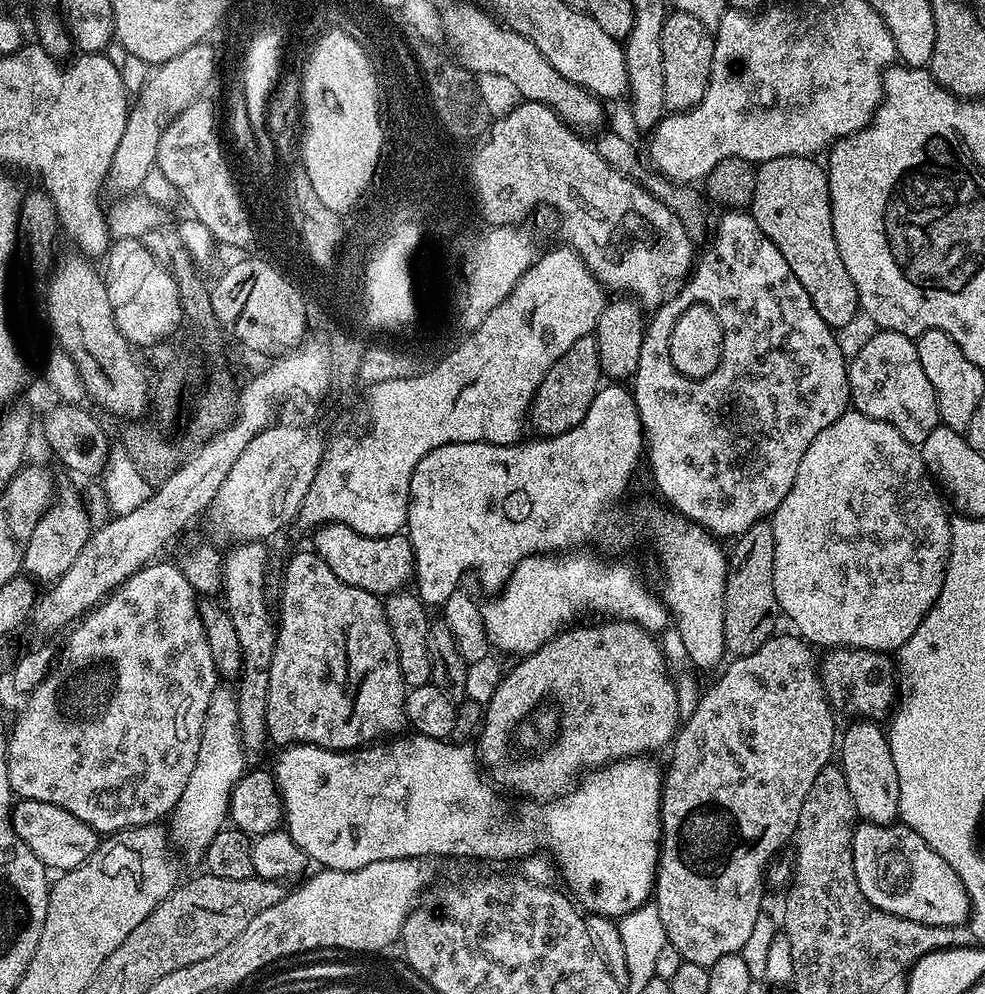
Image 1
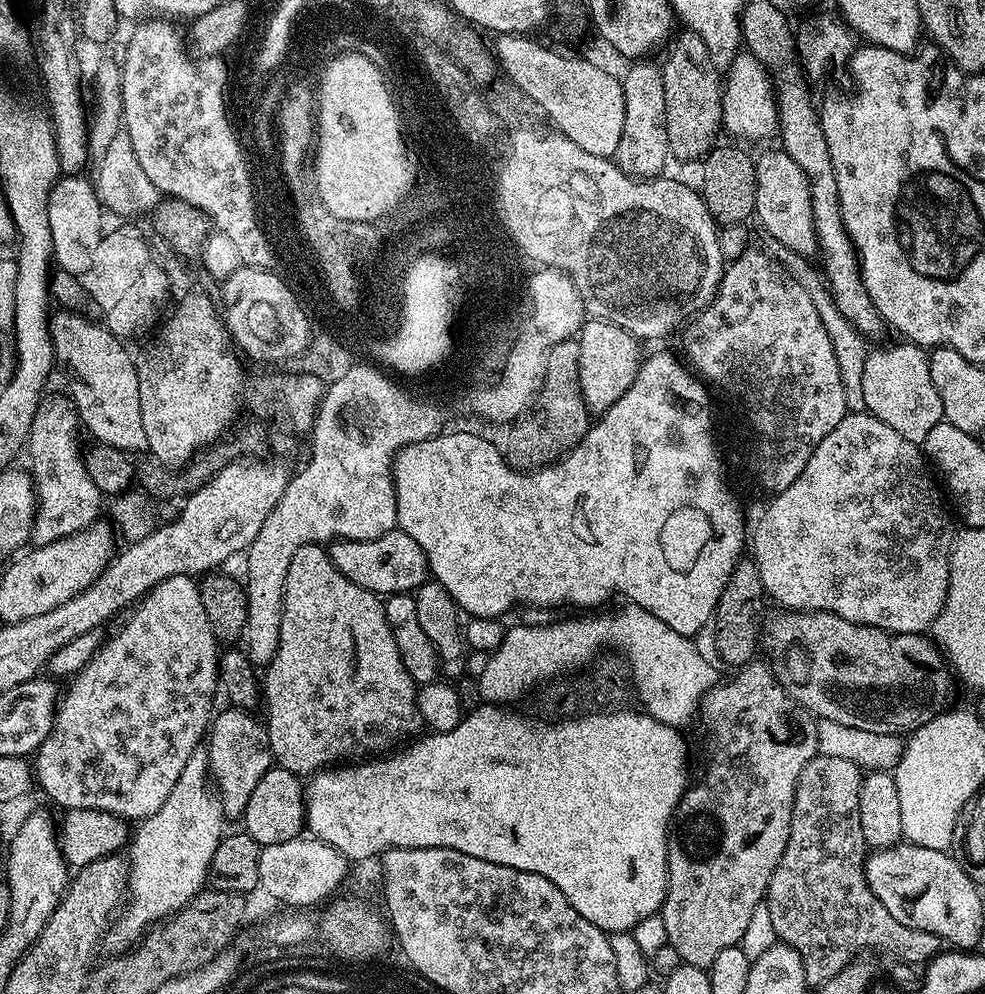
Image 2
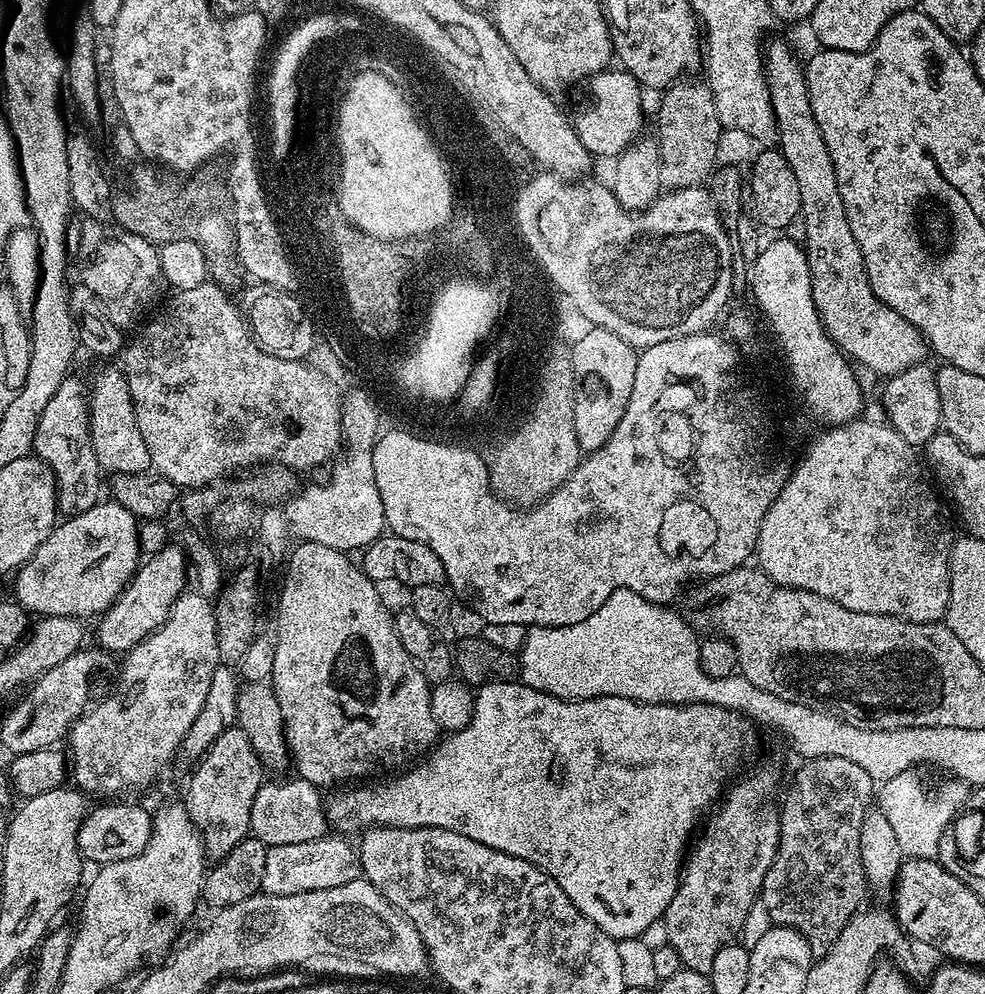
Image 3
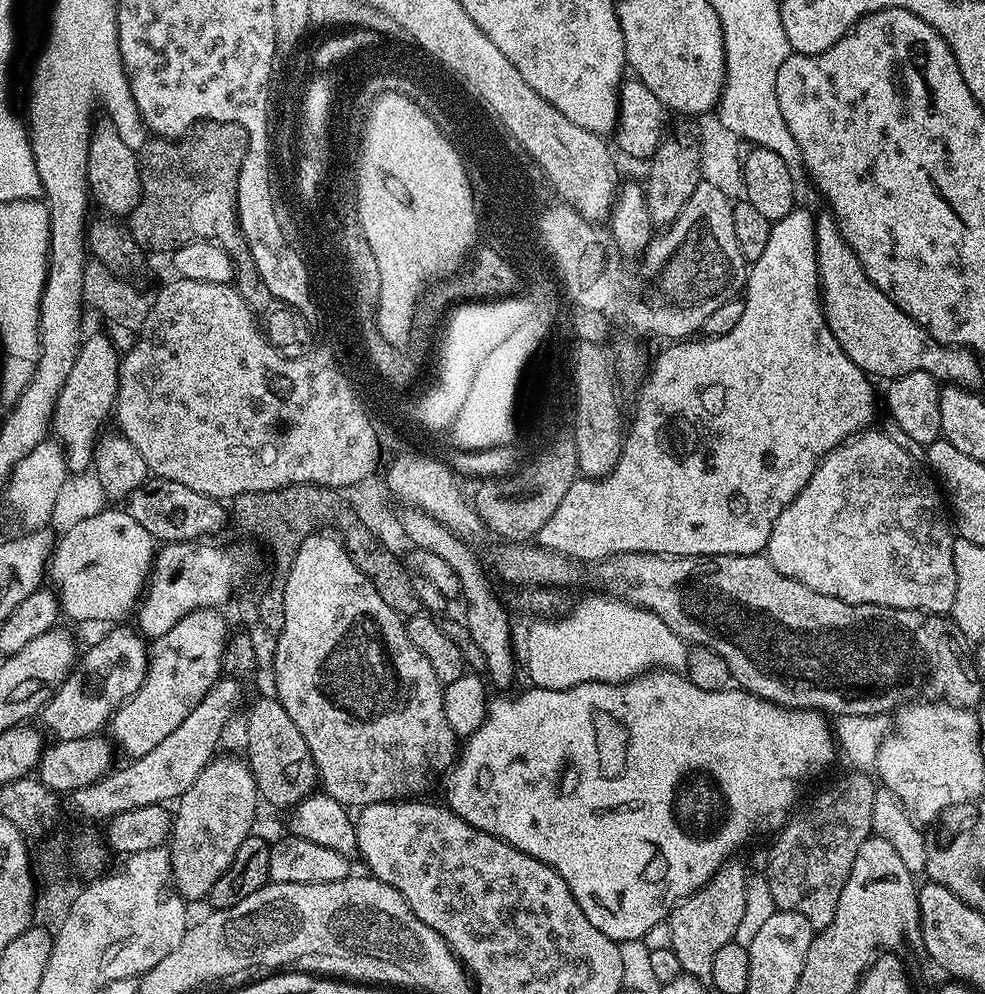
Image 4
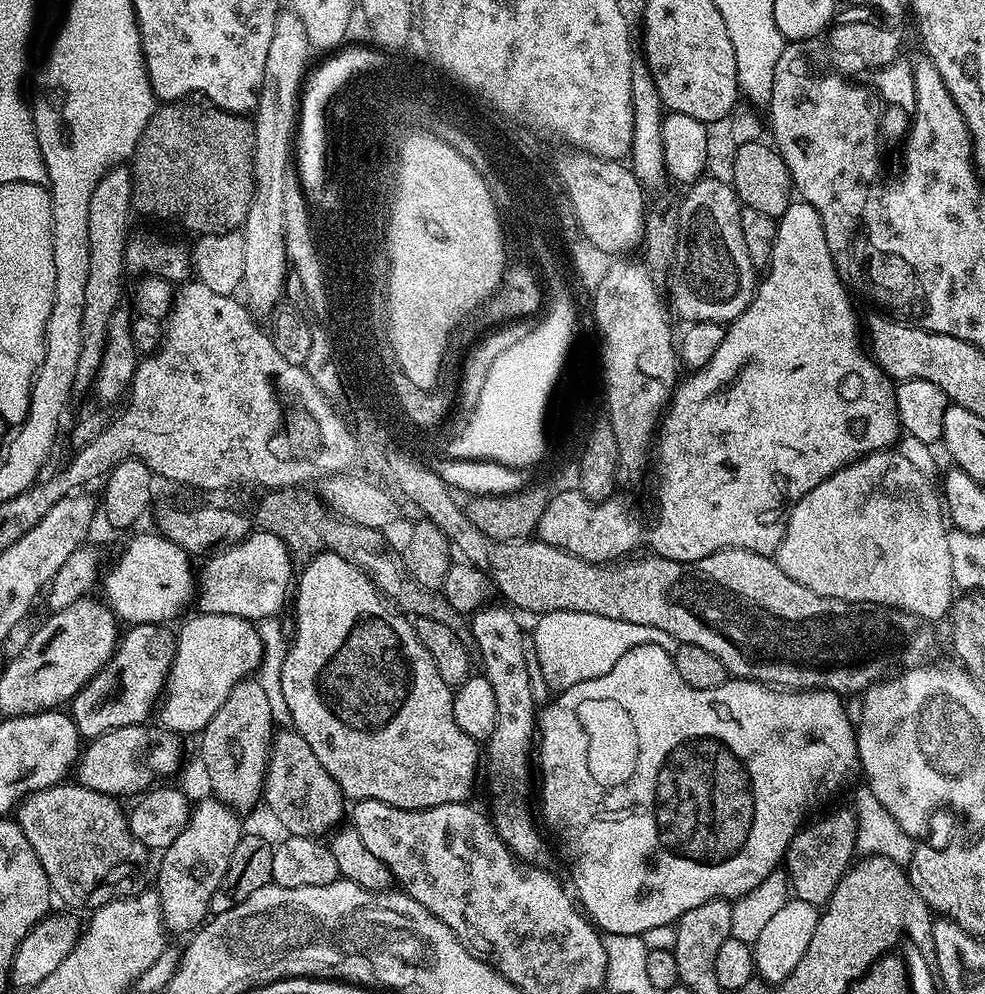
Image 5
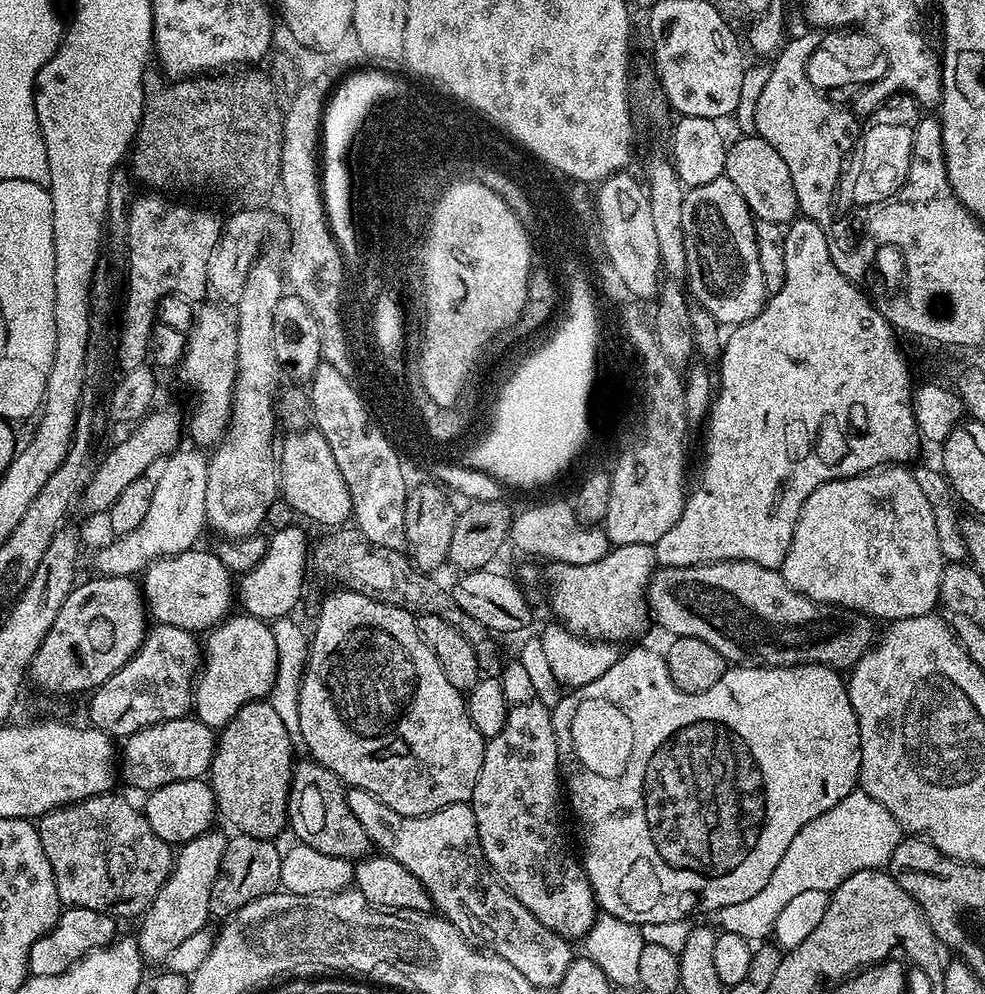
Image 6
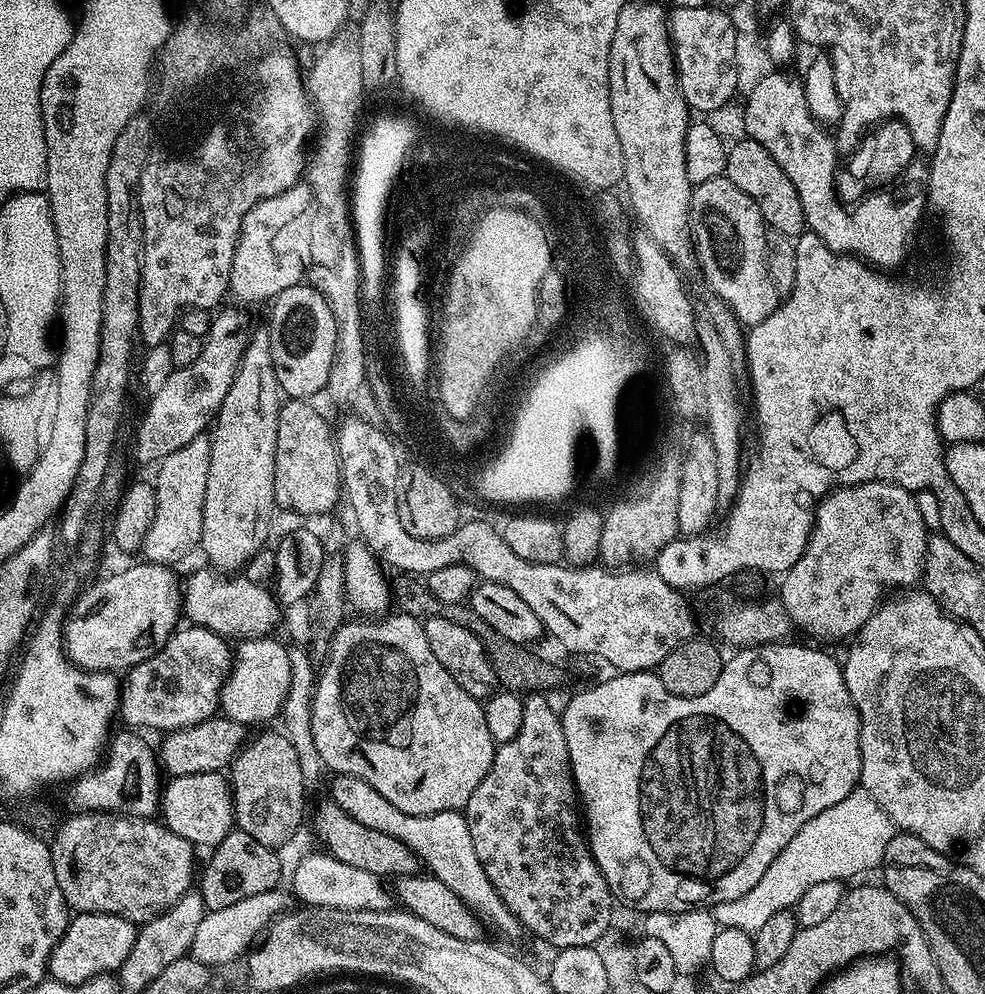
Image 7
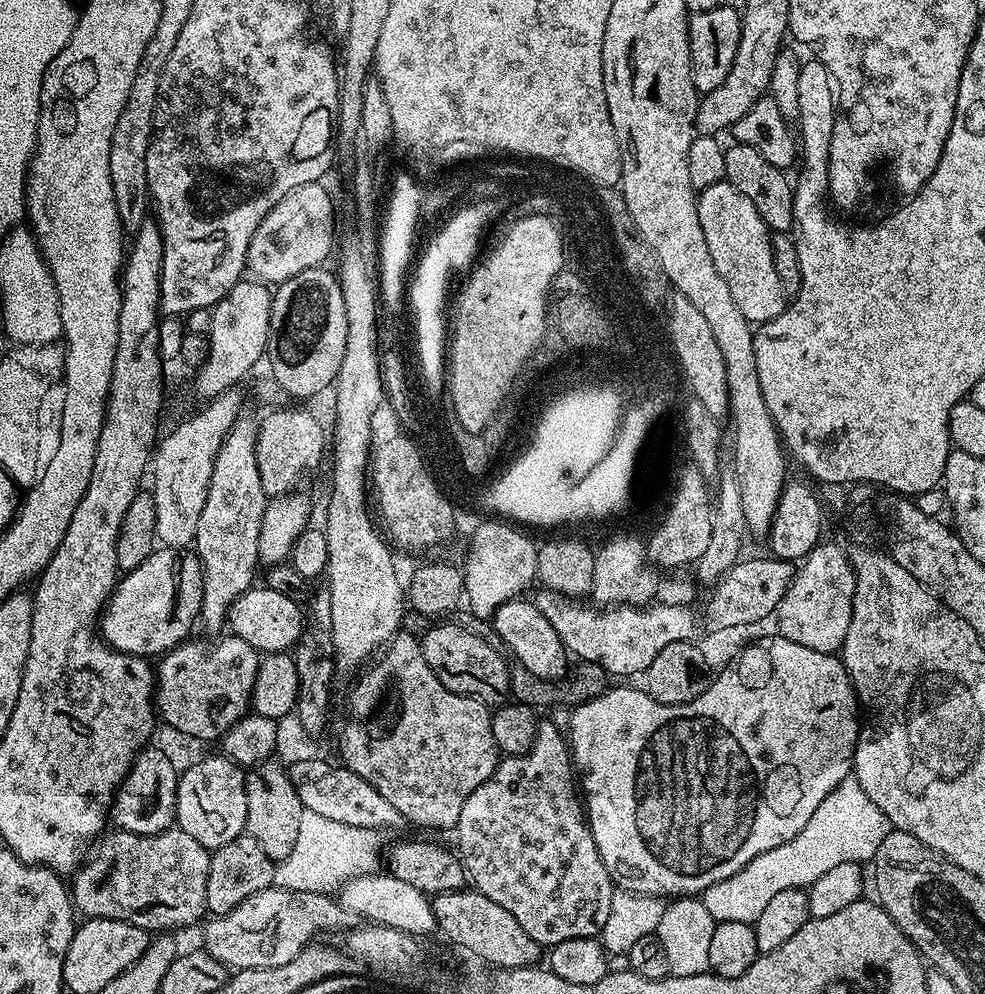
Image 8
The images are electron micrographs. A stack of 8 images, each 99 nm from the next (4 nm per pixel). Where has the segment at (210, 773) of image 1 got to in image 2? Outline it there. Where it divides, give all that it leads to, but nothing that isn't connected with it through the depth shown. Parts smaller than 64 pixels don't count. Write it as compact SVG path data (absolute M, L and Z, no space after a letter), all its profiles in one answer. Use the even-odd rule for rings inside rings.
M198 747L186 758L186 766L182 766L182 774L178 774L178 782L166 802L162 802L157 812L139 821L131 833L132 856L126 884L130 892L132 888L132 905L123 909L124 917L122 912L103 938L113 953L131 948L153 924L167 920L208 884L210 862L222 839L220 822L225 818L219 795L210 787L208 749Z

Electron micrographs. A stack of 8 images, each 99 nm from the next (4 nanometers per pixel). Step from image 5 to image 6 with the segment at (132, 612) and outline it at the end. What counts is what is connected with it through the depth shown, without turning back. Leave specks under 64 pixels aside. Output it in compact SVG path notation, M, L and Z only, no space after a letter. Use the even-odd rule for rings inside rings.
M193 550L167 556L154 561L150 567L144 569L142 573L144 603L155 623L178 626L193 634L204 634L222 623L233 611L233 573L229 572L226 566L222 566L215 551L200 551Z

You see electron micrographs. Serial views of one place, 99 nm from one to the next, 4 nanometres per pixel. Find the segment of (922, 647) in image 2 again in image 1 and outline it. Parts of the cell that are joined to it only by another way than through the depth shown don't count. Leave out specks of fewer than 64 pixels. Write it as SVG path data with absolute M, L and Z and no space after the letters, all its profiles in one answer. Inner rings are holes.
M834 648L823 653L818 664L820 682L828 693L828 702L837 713L845 712L848 718L863 718L866 720L883 721L893 711L898 700L898 672L894 667L891 655L866 650L865 648Z

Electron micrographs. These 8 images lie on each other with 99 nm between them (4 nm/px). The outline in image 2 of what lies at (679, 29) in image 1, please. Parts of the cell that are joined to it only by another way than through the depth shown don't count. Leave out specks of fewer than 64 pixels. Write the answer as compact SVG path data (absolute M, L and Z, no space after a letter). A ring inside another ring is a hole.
M687 30L677 31L667 48L668 57L662 60L662 71L666 90L668 151L672 154L685 152L688 156L703 158L712 151L717 143L716 135L722 132L722 72L710 58L710 50L706 50L706 44L702 38L698 38L698 34Z

